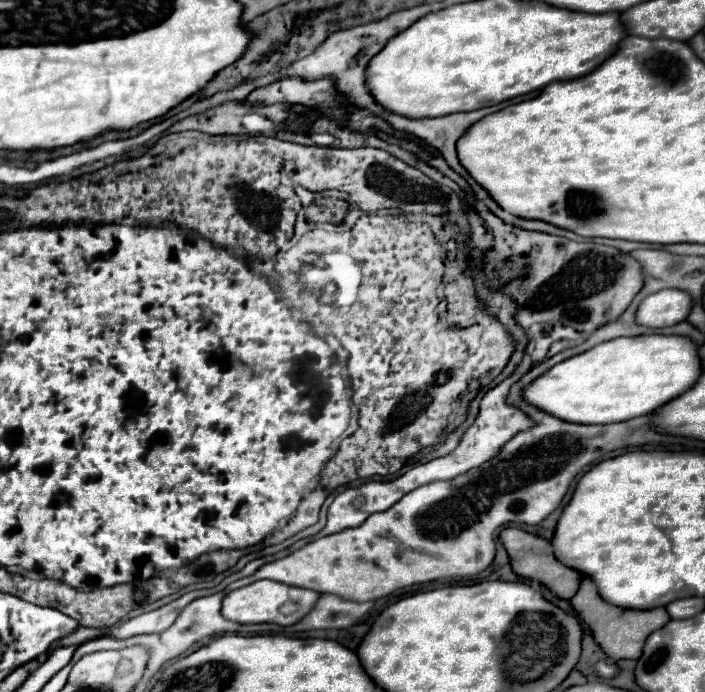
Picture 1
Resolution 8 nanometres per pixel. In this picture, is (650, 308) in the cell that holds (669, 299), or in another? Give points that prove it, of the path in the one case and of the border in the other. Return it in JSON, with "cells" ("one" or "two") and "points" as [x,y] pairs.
{"cells":"one","points":[[659,306]]}

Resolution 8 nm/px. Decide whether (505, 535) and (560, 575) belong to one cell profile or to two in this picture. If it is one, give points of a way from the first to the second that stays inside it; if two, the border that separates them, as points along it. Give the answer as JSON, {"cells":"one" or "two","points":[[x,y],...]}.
{"cells":"one","points":[[528,555]]}

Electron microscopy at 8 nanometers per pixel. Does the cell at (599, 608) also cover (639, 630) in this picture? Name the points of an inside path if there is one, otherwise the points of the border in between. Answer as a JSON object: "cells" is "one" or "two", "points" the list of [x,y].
{"cells":"one","points":[[619,622]]}

